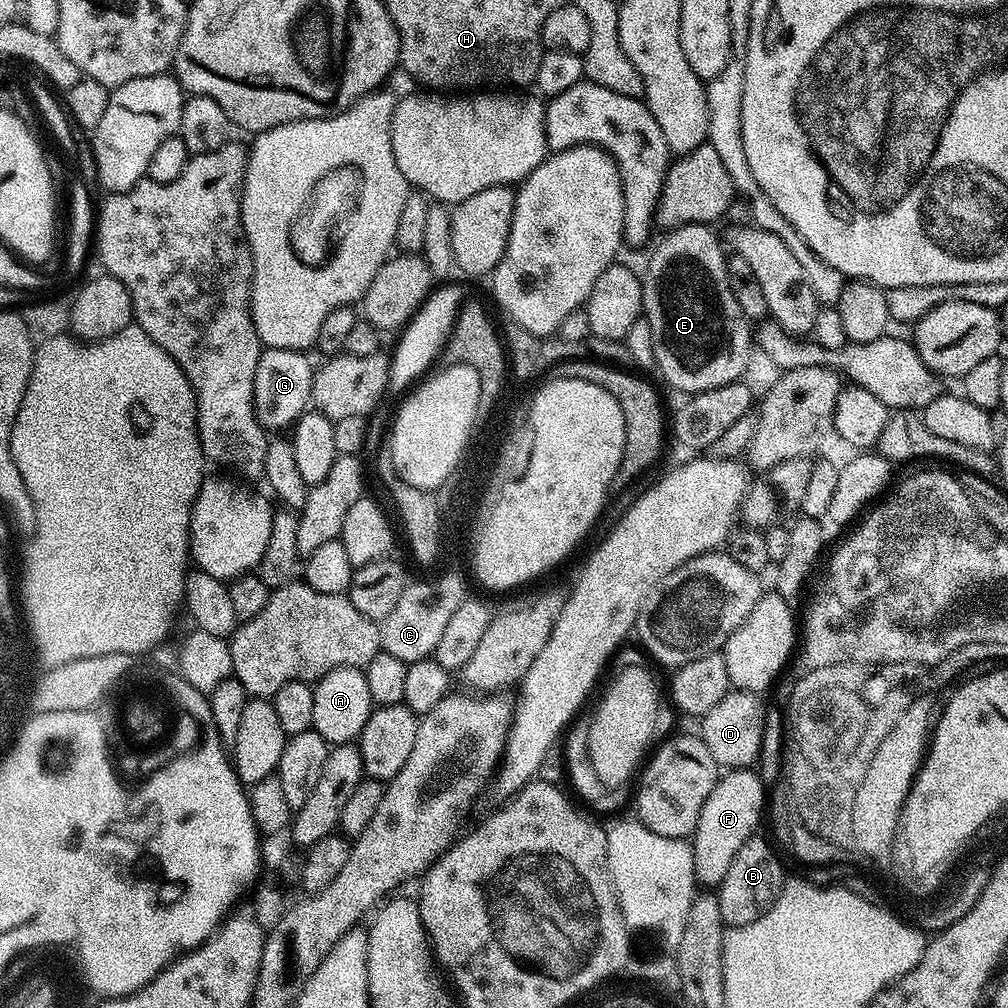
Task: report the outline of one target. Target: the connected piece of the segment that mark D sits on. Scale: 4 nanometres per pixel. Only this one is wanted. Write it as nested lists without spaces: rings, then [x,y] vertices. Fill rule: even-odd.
[[[729,690],[722,702],[699,721],[698,735],[721,769],[752,768],[759,758],[764,744],[764,704],[760,699],[755,692]]]

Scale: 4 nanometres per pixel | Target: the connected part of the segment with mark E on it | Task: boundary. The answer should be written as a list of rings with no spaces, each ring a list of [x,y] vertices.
[[[707,223],[681,224],[679,228],[671,229],[665,235],[668,237],[653,250],[648,260],[648,269],[642,272],[642,314],[650,322],[650,334],[654,334],[656,368],[664,375],[670,387],[677,388],[683,394],[705,392],[737,383],[743,377],[740,375],[747,370],[754,353],[753,329],[742,314],[734,294],[730,294],[728,262],[721,237],[719,240],[708,227]]]

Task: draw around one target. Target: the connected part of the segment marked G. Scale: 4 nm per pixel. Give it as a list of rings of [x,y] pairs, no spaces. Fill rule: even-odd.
[[[265,347],[261,351],[258,370],[254,370],[254,402],[256,417],[265,430],[287,429],[309,411],[314,364],[304,356],[307,355],[295,348]]]

